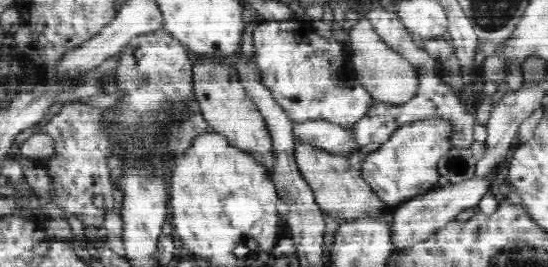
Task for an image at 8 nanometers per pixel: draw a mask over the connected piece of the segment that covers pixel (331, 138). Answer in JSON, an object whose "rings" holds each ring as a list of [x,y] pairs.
{"rings":[[[322,118],[291,122],[294,144],[308,145],[331,154],[348,156],[358,150],[350,140],[350,130]]]}

